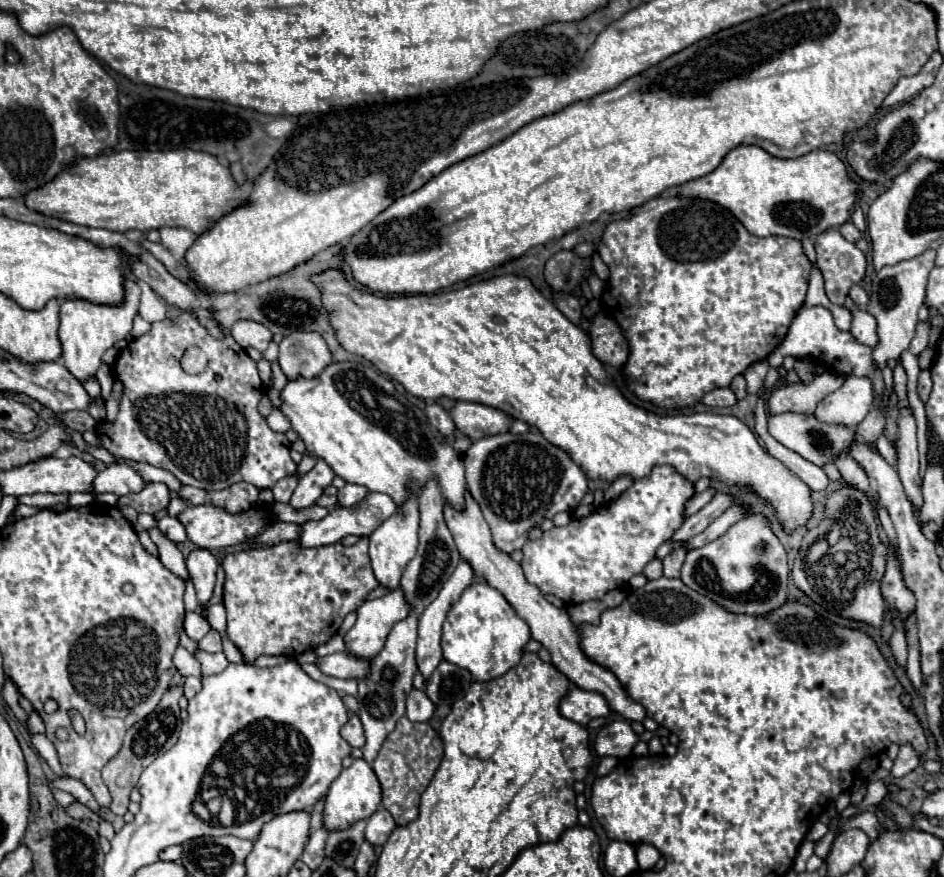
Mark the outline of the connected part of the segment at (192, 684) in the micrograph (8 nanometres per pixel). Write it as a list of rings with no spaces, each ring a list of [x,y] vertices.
[[[189,676],[184,683],[184,696],[189,700],[195,696],[197,691],[202,688],[201,679],[199,677]]]

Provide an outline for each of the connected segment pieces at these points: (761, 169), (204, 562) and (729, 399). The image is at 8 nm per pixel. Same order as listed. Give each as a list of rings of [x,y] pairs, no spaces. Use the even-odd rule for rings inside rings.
[[[741,145],[729,151],[713,173],[681,185],[679,195],[701,197],[719,203],[721,207],[729,209],[747,227],[747,231],[751,231],[757,237],[783,235],[791,239],[809,237],[815,241],[815,235],[827,231],[829,227],[841,227],[851,219],[851,213],[855,211],[859,199],[859,183],[855,183],[849,177],[843,161],[831,151],[817,149],[797,159],[777,159],[767,151],[763,151],[761,147]]]
[[[195,549],[187,557],[187,571],[195,583],[199,603],[207,603],[211,599],[217,575],[217,559],[207,549]]]
[[[731,387],[715,389],[703,397],[703,403],[709,407],[731,407],[735,405],[735,393],[731,391]]]

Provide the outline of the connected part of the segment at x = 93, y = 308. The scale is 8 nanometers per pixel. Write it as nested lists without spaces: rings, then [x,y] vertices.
[[[127,277],[123,281],[127,287],[125,299],[121,305],[97,305],[85,299],[63,299],[61,301],[61,327],[59,327],[59,341],[63,345],[63,363],[65,367],[79,379],[87,379],[95,375],[95,371],[101,365],[101,355],[113,347],[117,339],[123,339],[129,335],[133,327],[133,317],[137,315],[139,309],[139,297],[141,297],[141,287],[135,279]]]

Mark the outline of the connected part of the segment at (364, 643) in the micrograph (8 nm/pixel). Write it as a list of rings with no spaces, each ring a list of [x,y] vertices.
[[[399,587],[383,597],[365,601],[357,609],[357,623],[345,635],[347,651],[363,659],[375,657],[399,619],[407,619],[407,603],[403,603],[403,591]]]

